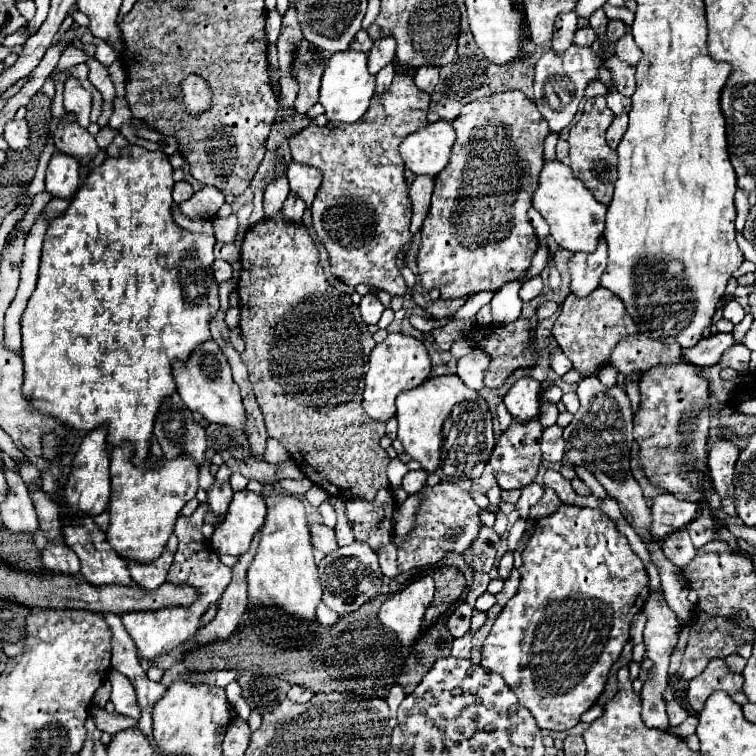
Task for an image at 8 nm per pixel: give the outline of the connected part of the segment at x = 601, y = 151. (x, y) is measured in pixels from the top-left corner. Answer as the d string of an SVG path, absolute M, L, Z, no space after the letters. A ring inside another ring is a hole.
M598 95L598 97L592 97L586 101L586 107L584 107L584 115L580 117L580 121L570 129L570 137L568 137L568 143L570 143L570 161L572 161L572 171L574 175L592 191L592 195L608 205L612 201L612 193L614 193L614 183L618 179L618 171L616 171L616 165L618 165L618 157L616 153L608 147L606 143L606 129L608 125L612 123L614 115L612 111L606 107L606 101L604 101L604 95Z

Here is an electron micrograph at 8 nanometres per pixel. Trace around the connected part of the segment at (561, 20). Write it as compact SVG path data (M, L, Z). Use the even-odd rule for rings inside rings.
M574 9L568 13L560 13L560 17L556 17L554 39L552 39L552 49L556 53L562 53L564 49L568 49L572 45L572 37L574 37L576 27L578 27L578 17L576 17Z

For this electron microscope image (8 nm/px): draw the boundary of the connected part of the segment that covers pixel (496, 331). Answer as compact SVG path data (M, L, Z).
M518 317L516 321L512 323L506 323L506 325L474 325L472 327L472 333L468 335L468 339L472 341L472 345L476 349L480 349L484 355L490 357L490 365L484 373L484 385L490 387L490 389L498 389L506 383L506 379L516 371L516 369L522 369L522 367L534 367L536 361L538 361L538 349L536 345L532 343L532 323L530 319L526 317Z

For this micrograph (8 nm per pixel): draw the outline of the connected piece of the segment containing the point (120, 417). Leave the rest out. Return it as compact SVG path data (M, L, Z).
M128 145L120 149L120 157L106 157L106 161L90 171L84 185L76 191L74 199L70 201L68 209L58 215L46 231L44 247L42 247L42 263L40 263L40 277L36 291L32 293L28 307L21 318L21 337L24 345L24 395L30 397L32 407L48 413L62 423L78 429L78 431L92 431L100 425L108 423L108 443L112 447L120 445L120 441L132 441L136 447L134 463L142 465L142 461L150 453L150 437L152 437L152 425L158 413L160 403L164 397L172 395L176 391L174 377L172 377L172 359L186 361L202 341L210 337L208 323L216 315L220 303L218 303L218 283L212 277L212 263L214 263L214 235L208 233L190 233L174 223L172 219L172 165L168 161L168 155L162 151L148 151L138 145Z

